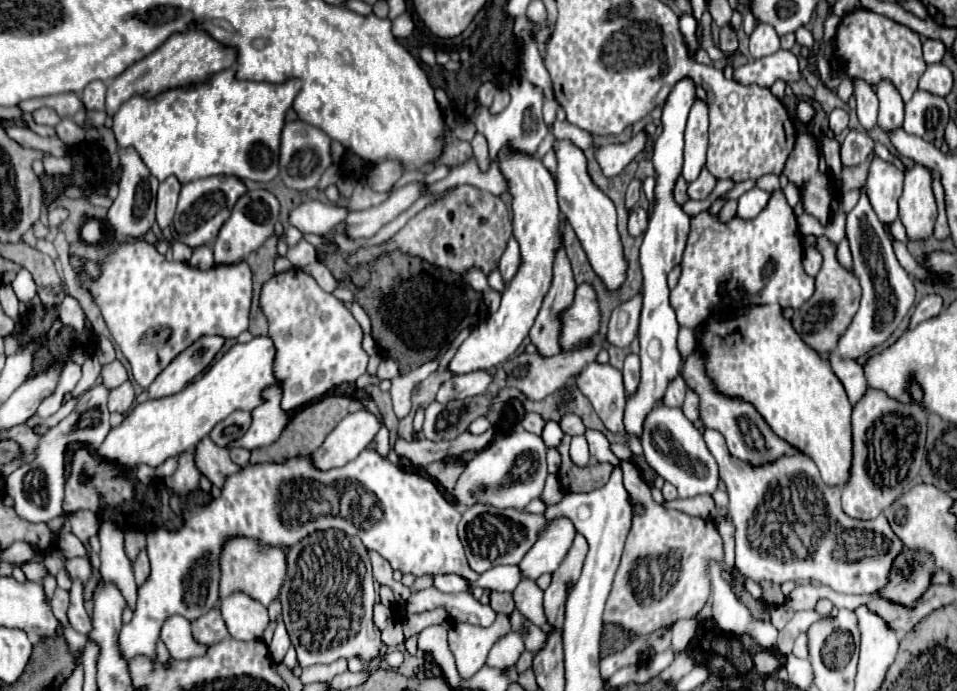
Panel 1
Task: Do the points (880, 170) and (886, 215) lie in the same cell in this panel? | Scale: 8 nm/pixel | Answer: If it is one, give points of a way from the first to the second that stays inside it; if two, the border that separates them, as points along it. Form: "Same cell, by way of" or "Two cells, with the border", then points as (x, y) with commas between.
Same cell, by way of (879, 197)

